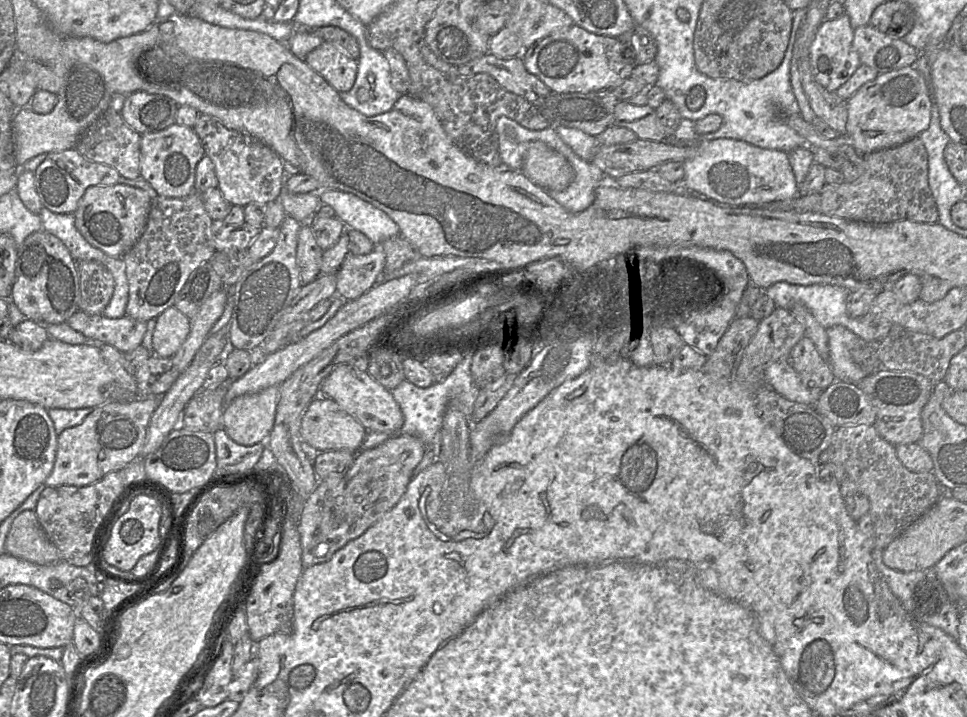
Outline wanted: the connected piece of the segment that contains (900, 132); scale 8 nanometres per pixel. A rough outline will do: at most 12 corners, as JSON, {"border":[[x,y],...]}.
{"border":[[913,65],[880,73],[847,100],[860,154],[929,127],[932,102]]}

